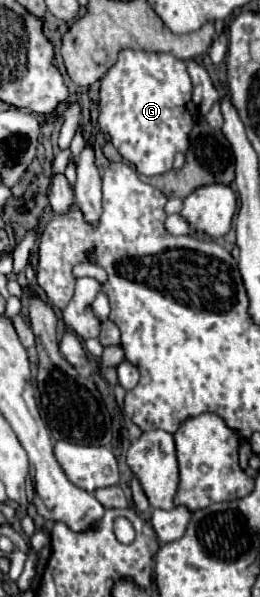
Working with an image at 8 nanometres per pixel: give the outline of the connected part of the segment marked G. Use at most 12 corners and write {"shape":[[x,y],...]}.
{"shape":[[123,49],[99,129],[143,175],[187,151],[187,65]]}

